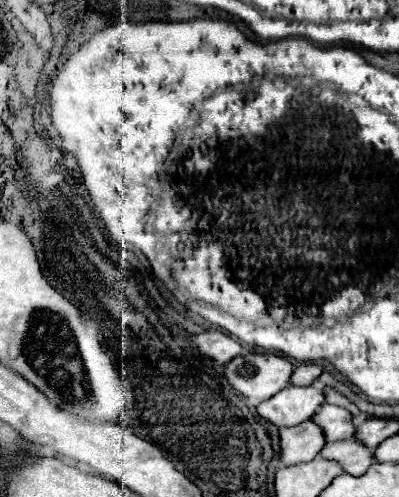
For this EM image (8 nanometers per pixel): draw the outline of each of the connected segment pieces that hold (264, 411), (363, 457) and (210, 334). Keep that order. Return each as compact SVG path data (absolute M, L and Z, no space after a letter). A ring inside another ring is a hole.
M288 387L276 393L272 399L258 405L258 415L272 421L278 427L294 427L322 407L326 395L316 387Z
M356 437L344 441L330 441L324 445L320 455L324 459L344 465L344 471L350 475L362 475L374 463L374 449L362 445Z
M214 329L196 335L194 345L198 347L198 351L202 355L208 355L208 357L216 359L218 363L228 363L244 351L244 347L232 335L226 335L222 331L214 331Z

